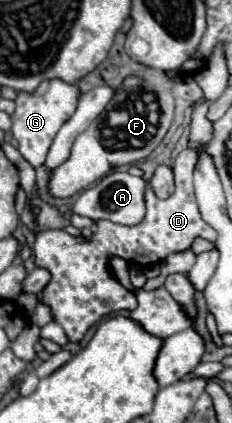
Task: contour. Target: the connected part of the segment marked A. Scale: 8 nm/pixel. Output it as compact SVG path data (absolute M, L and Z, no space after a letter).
M112 172L106 178L102 178L98 184L92 188L84 190L78 200L74 202L74 214L92 218L92 220L110 220L116 224L126 224L126 226L136 226L144 220L146 206L144 206L144 190L146 190L146 180L136 178L128 172Z

